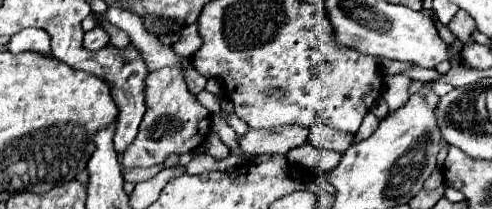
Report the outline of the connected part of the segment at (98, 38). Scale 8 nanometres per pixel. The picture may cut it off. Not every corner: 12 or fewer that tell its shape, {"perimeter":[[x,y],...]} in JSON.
{"perimeter":[[100,27],[84,35],[84,47],[90,51],[102,49],[110,41]]}

